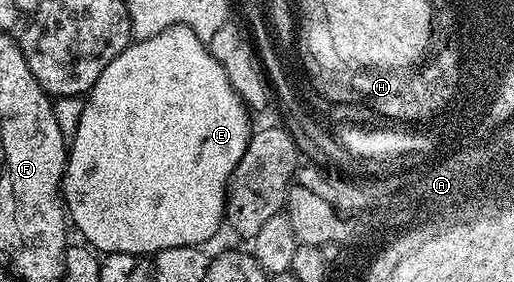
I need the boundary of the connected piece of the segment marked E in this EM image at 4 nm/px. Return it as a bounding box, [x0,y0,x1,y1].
[60,24,252,258]

